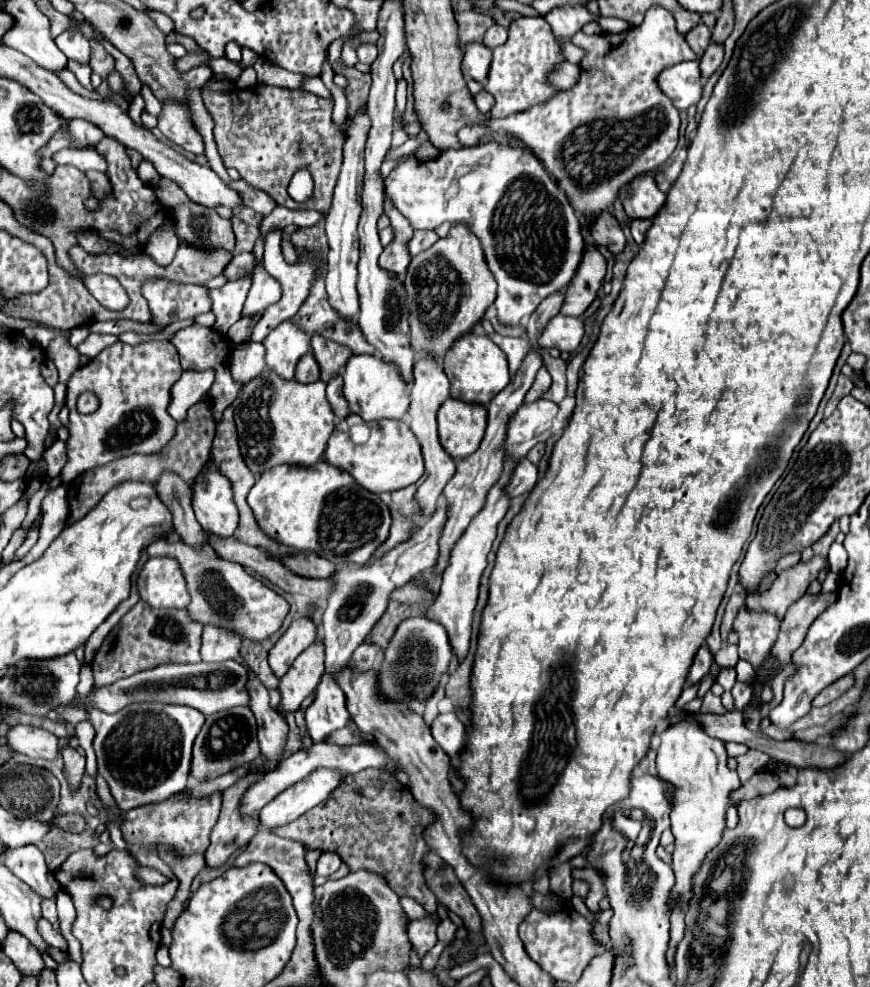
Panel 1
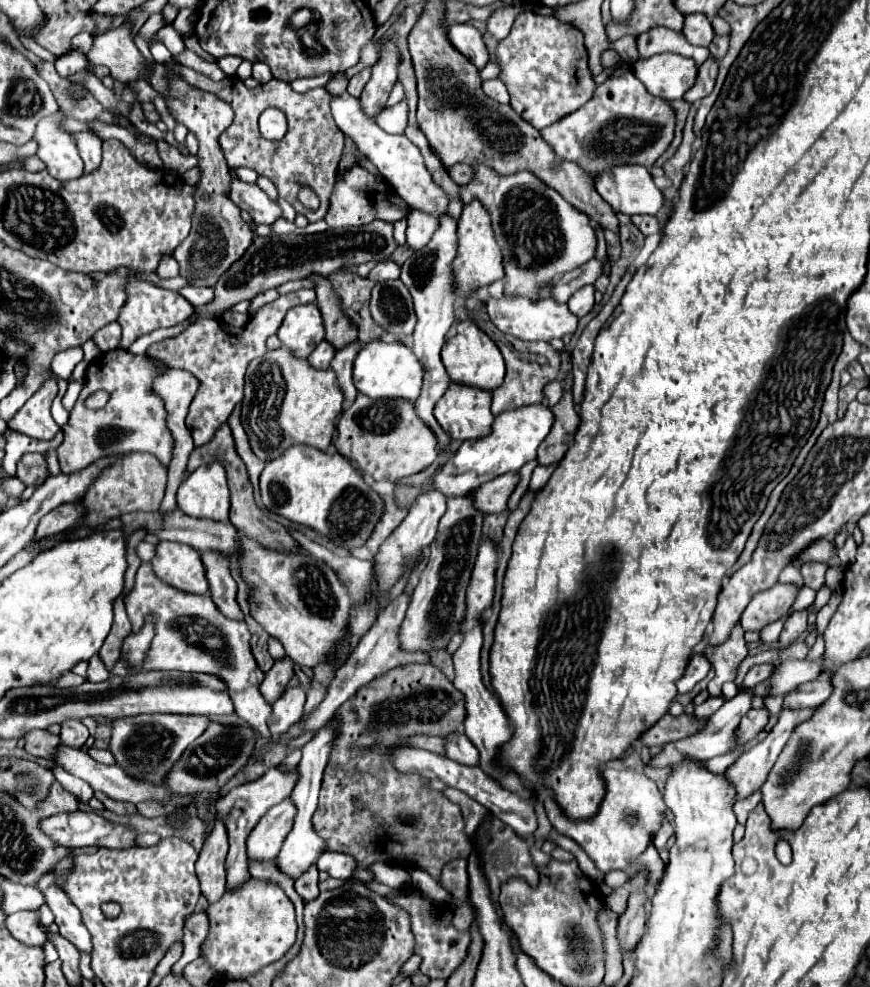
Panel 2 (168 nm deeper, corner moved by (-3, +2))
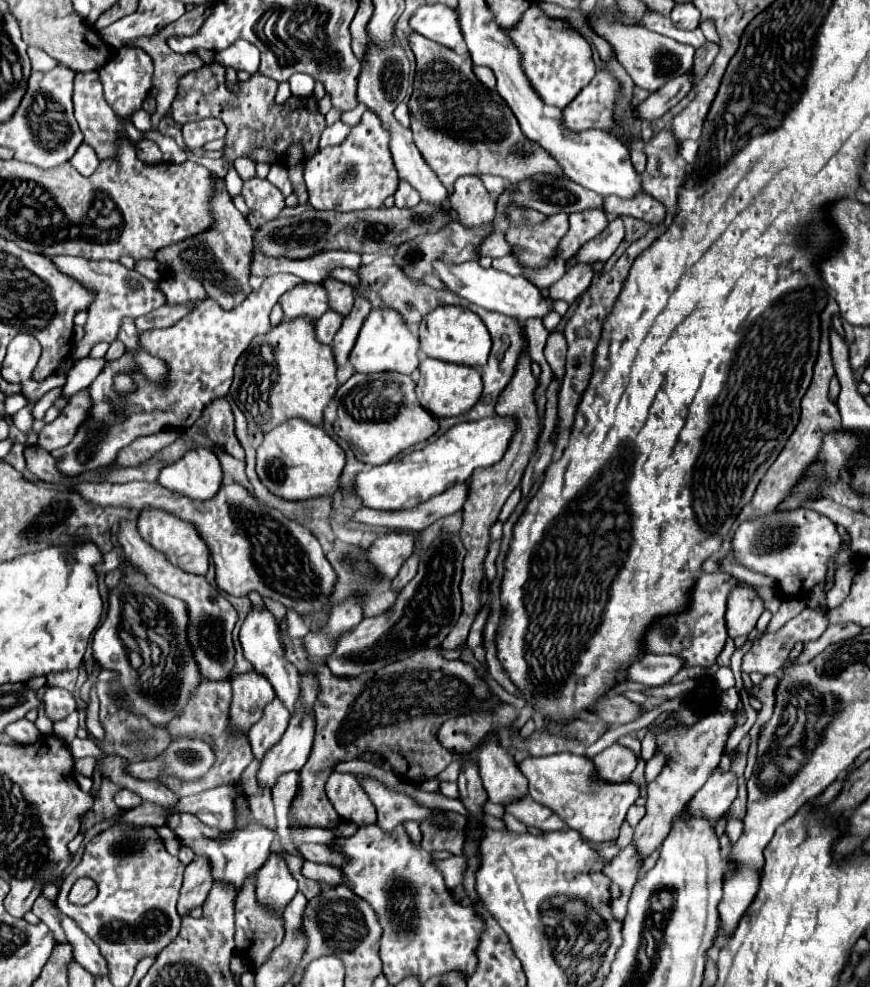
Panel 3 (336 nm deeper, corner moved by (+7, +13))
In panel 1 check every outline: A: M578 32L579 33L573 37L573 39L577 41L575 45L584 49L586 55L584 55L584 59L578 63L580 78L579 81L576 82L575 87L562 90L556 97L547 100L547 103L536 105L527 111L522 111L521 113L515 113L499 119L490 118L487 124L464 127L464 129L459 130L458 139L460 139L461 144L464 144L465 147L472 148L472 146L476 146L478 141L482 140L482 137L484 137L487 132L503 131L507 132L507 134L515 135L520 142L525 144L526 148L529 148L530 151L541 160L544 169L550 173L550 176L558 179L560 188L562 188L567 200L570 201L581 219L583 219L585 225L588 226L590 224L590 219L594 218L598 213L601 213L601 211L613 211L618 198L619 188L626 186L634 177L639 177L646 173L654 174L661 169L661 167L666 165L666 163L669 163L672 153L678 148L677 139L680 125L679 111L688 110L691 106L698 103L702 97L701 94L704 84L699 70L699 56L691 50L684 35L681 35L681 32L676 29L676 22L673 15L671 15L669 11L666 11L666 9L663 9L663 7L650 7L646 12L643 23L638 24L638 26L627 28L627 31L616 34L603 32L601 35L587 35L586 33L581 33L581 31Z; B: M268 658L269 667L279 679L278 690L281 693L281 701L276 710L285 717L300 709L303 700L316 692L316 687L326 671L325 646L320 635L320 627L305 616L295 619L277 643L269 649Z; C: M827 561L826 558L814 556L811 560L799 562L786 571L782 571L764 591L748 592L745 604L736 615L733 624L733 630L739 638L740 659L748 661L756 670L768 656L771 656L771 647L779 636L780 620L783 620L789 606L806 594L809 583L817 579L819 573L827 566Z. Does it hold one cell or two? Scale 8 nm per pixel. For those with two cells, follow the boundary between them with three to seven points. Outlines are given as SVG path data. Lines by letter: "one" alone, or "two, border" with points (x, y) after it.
A: two, border (697, 61), (684, 60), (677, 62), (664, 68), (656, 77), (659, 88), (679, 110)
B: two, border (319, 633), (294, 659), (289, 668), (280, 677), (280, 680)
C: two, border (743, 606), (749, 610), (764, 610), (773, 614), (779, 620)

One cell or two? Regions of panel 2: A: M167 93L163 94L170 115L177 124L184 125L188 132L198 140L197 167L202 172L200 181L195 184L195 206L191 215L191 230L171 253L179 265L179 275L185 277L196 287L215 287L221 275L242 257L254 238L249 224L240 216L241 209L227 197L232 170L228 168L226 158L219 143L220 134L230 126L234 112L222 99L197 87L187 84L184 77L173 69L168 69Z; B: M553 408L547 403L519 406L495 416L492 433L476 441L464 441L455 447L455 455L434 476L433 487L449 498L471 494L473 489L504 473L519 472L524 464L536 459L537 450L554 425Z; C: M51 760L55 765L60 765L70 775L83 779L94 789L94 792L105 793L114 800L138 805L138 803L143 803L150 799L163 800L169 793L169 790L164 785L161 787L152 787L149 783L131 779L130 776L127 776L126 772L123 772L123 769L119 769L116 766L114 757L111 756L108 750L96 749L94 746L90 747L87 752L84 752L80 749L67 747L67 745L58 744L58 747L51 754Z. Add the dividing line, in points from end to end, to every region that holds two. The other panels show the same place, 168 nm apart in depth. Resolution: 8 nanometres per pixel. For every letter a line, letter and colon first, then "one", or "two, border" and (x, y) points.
A: one
B: one
C: two, border (87, 751), (99, 762), (114, 764)

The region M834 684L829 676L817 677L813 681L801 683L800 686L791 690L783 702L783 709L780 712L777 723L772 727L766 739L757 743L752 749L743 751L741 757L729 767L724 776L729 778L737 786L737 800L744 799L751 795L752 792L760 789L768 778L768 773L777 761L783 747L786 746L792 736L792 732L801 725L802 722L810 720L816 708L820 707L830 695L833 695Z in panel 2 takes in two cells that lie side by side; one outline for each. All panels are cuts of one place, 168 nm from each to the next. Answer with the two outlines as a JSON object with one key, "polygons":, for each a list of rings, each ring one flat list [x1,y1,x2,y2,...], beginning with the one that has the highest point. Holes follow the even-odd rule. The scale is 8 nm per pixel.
{"polygons":[[[829,676,817,677,813,681,801,683,800,686,791,690,783,702,783,708,792,709,812,708,816,709,833,695,834,684]],[[783,708,777,723,772,727,772,730,768,733,766,739,757,743,752,749,745,752,743,751,741,757,725,771,724,776,729,778,729,780,737,786,737,800,748,797,752,792,762,787,783,747,786,746,787,741,789,741,792,736,794,729,796,729,798,725,801,725,802,722,810,720,810,717,813,717,814,711,815,710,812,708]]]}

